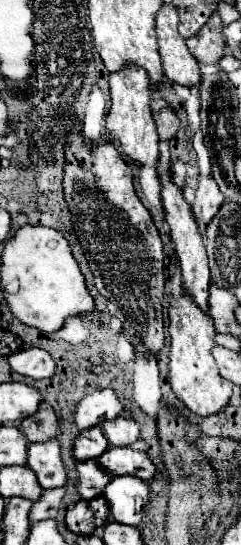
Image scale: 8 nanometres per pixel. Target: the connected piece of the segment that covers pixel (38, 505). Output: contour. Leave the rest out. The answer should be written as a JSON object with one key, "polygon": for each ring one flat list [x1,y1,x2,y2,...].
{"polygon":[[66,488,44,490,42,498,40,498,38,502,34,502,34,506,32,506,32,510,30,510,30,520,32,520,32,522,40,522,40,520,56,518,64,494,66,494]]}

